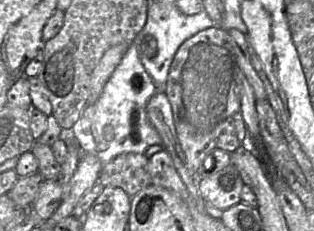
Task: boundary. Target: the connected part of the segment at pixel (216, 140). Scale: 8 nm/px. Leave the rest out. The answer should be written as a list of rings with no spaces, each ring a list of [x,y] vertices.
[[[221,27],[202,30],[184,41],[175,53],[169,68],[165,95],[171,105],[177,138],[185,154],[188,168],[199,173],[205,157],[219,148],[229,153],[247,144],[247,129],[241,114],[240,100],[236,93],[238,63],[234,41]]]

